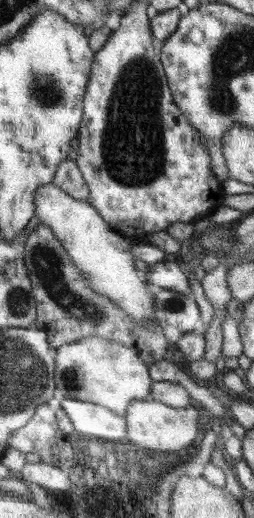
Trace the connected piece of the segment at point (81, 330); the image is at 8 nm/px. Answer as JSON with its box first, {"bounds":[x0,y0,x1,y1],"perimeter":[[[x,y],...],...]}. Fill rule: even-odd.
{"bounds":[20,223,170,365],"perimeter":[[[41,223],[35,228],[28,236],[26,240],[26,244],[20,247],[20,250],[25,255],[26,266],[28,270],[28,275],[32,278],[32,287],[35,287],[35,296],[36,303],[38,304],[38,317],[36,318],[35,326],[37,329],[49,331],[48,335],[51,335],[53,338],[50,340],[50,344],[52,347],[59,348],[60,346],[66,345],[67,343],[74,343],[76,341],[80,341],[81,338],[88,338],[92,336],[98,336],[113,342],[118,342],[124,344],[126,347],[135,348],[139,355],[143,358],[144,363],[148,365],[152,363],[156,363],[156,361],[162,361],[164,359],[164,355],[166,355],[166,351],[168,351],[168,345],[170,345],[170,332],[166,325],[161,321],[157,316],[155,320],[146,320],[142,325],[137,324],[135,319],[132,316],[129,316],[118,304],[114,305],[112,303],[112,299],[108,299],[108,297],[104,297],[104,295],[95,292],[89,281],[85,278],[85,275],[81,272],[81,269],[73,262],[71,255],[68,253],[67,249],[64,247],[64,243],[60,241],[52,231],[51,227],[48,227],[46,224]]]}

